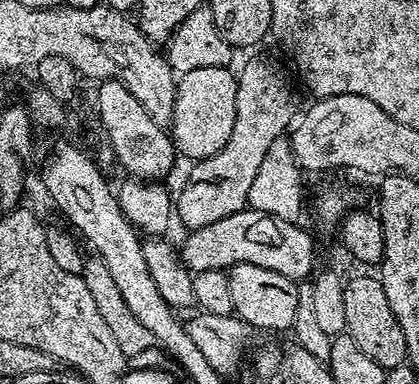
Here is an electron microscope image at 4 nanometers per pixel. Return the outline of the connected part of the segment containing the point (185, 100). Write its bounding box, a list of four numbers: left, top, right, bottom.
[169,66,237,161]

